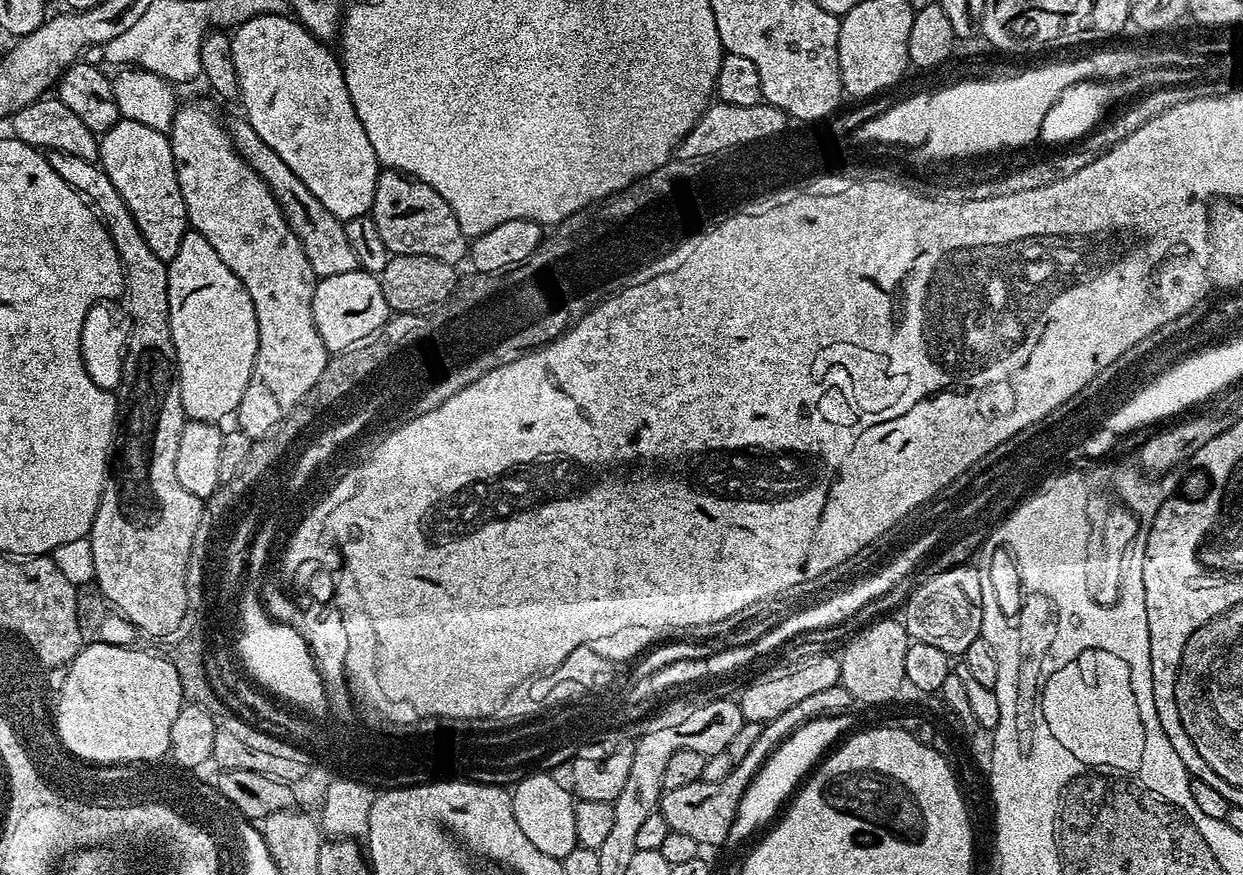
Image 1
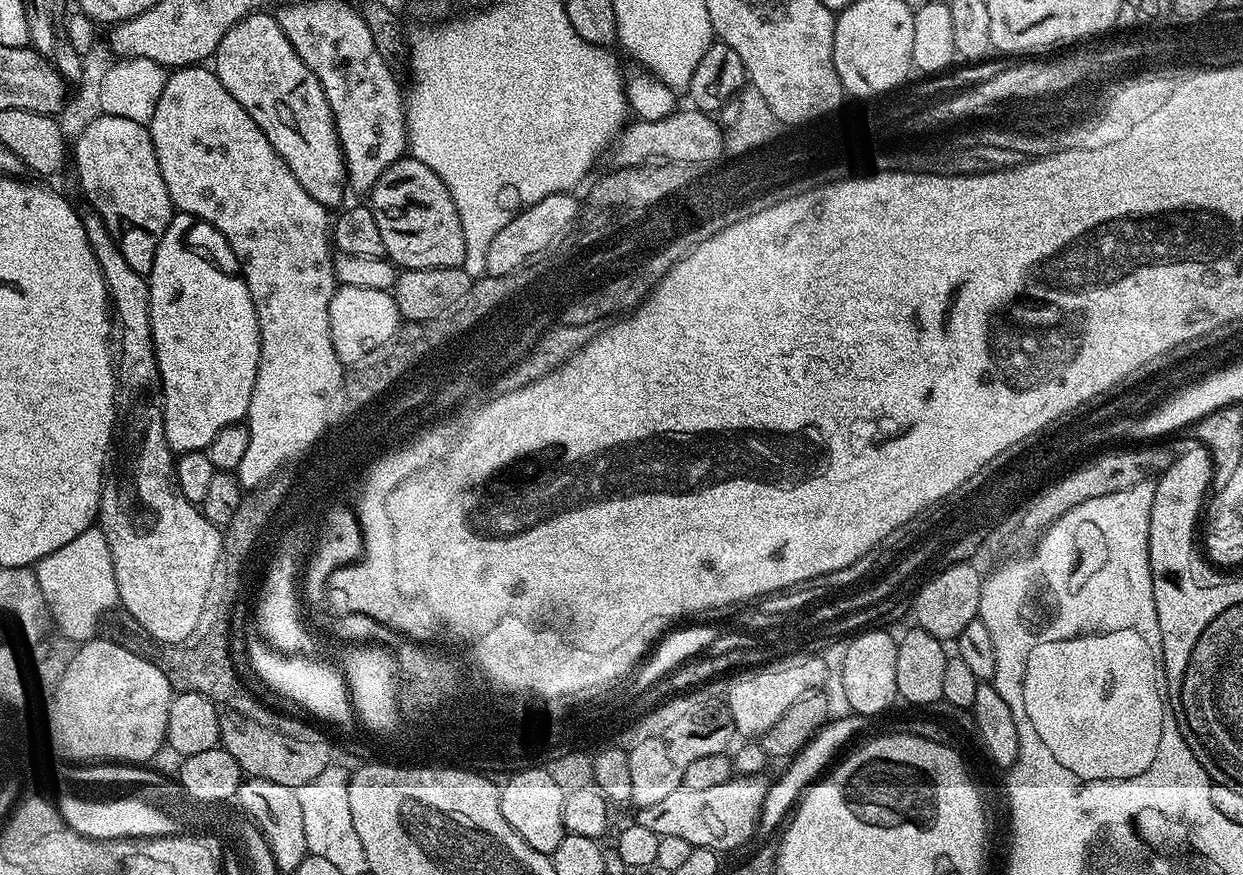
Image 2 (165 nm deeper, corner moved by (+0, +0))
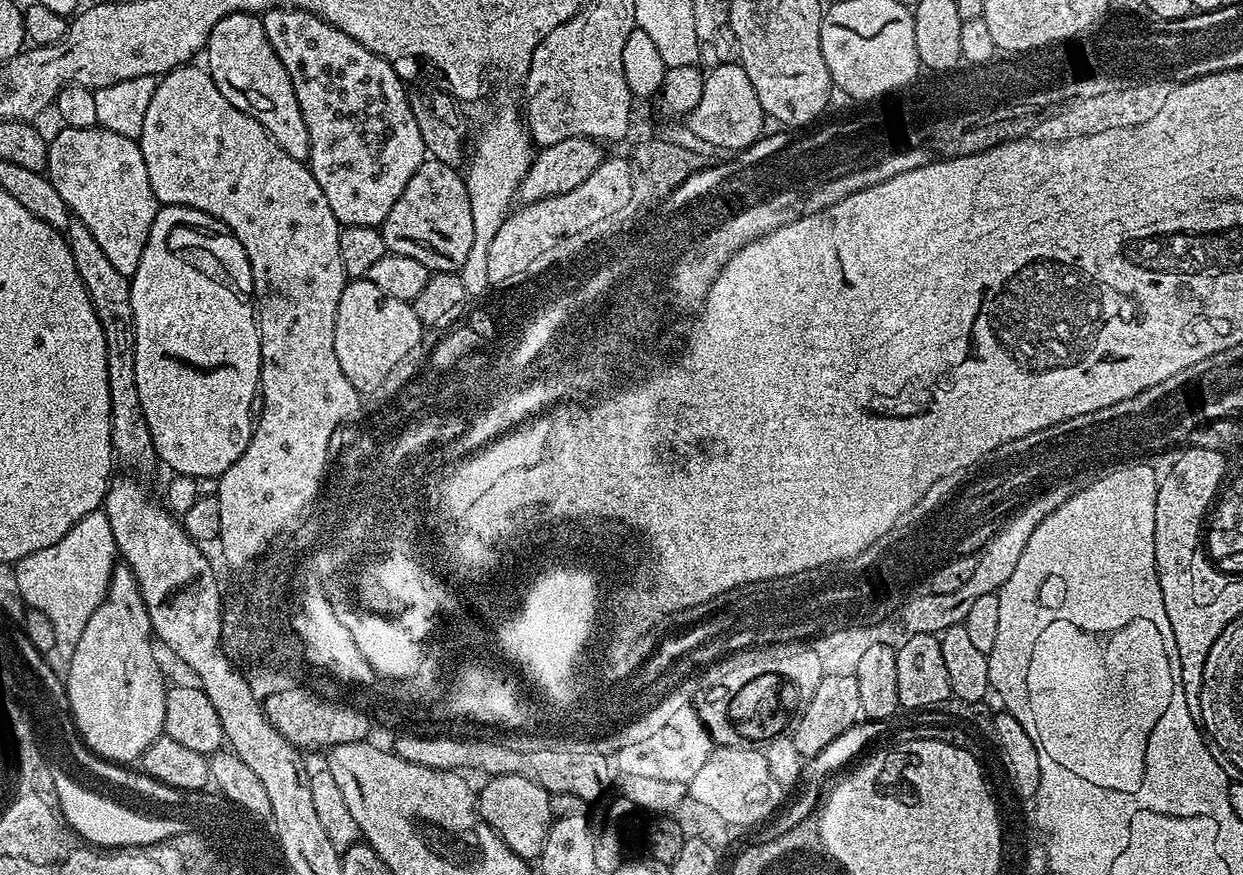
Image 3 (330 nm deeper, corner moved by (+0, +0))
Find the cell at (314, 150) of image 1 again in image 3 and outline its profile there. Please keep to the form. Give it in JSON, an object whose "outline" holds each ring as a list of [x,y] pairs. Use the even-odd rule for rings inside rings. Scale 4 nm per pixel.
{"outline":[[[235,12],[222,18],[212,28],[206,45],[207,56],[207,70],[226,102],[261,124],[266,134],[270,134],[274,143],[282,146],[290,158],[307,161],[310,136],[306,122],[290,74],[286,74],[286,66],[282,66],[278,54],[274,54],[274,46],[270,46],[266,38],[263,19],[251,12]]]}

